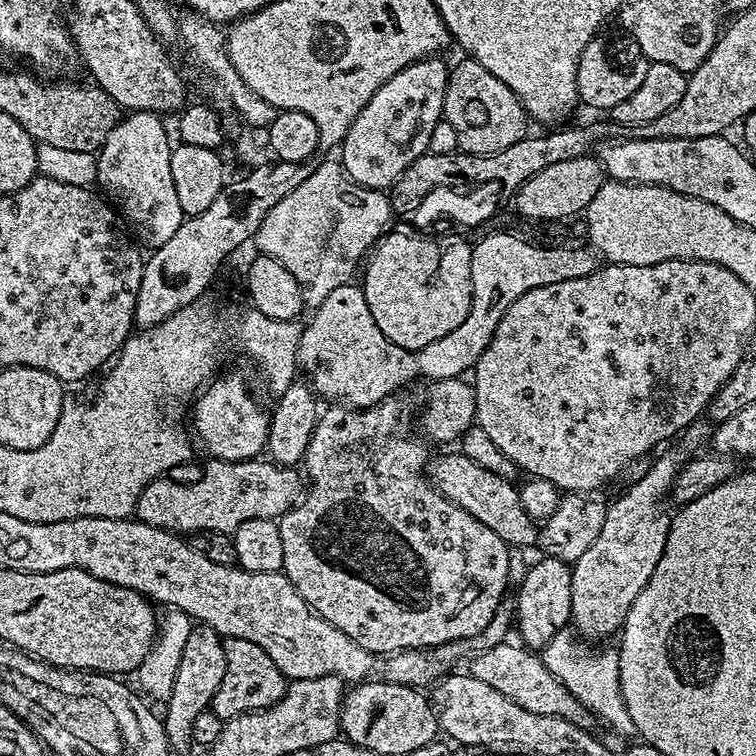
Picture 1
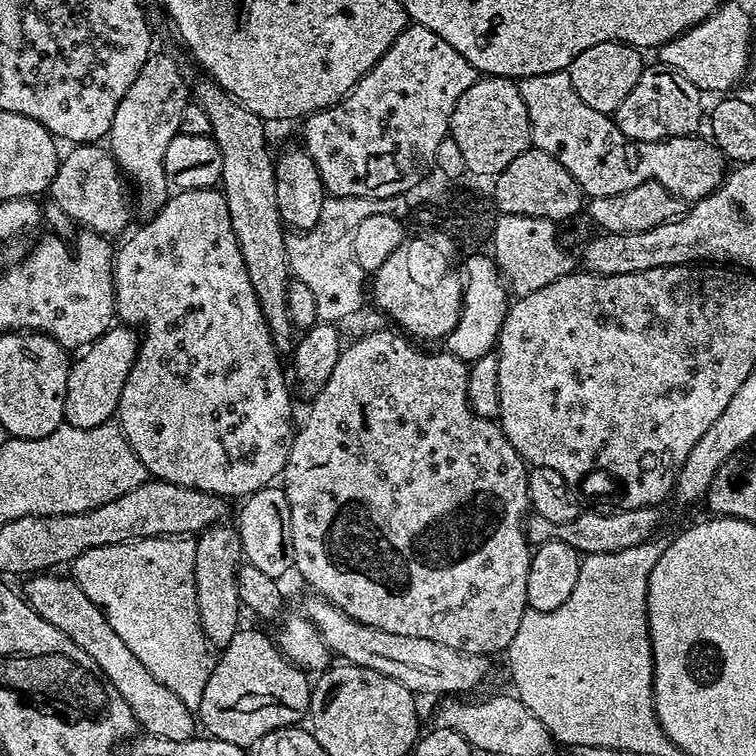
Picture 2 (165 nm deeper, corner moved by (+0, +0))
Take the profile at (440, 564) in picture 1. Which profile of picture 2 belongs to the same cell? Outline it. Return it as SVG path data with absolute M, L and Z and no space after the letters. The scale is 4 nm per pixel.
M380 328L377 332L368 332L365 336L358 337L349 348L347 345L341 351L338 363L334 365L334 370L330 373L330 378L326 378L326 386L322 386L322 390L311 401L312 409L309 410L308 417L304 420L304 425L301 428L299 425L295 429L292 445L290 446L290 454L286 458L286 466L282 473L284 497L290 506L290 530L294 538L294 568L297 573L300 571L301 578L316 591L313 593L317 597L328 600L334 606L338 606L338 610L342 610L350 618L354 618L366 626L374 626L378 630L386 630L390 634L406 634L410 638L430 638L430 642L442 642L446 646L454 646L454 650L462 650L475 656L491 657L493 655L492 652L503 653L510 646L510 642L514 642L514 634L518 634L518 626L522 622L522 614L529 609L528 599L526 598L526 582L530 574L533 549L530 547L526 535L526 517L530 512L528 502L528 474L530 468L524 459L520 457L518 450L514 450L514 446L510 446L510 442L503 430L500 429L499 423L496 420L482 418L468 404L469 365L447 350L441 350L441 352L419 352L414 346L416 344L407 335L401 334L396 330L393 331L391 332L388 328Z

